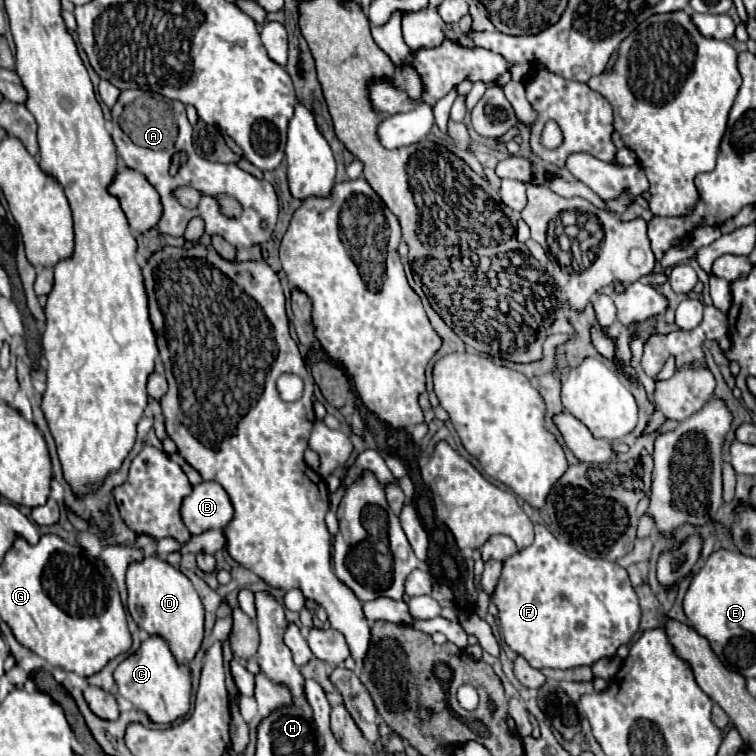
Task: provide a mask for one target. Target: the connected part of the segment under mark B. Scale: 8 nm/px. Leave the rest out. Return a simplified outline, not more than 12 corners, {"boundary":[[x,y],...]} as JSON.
{"boundary":[[200,482],[182,502],[190,534],[222,530],[234,516],[218,482]]}

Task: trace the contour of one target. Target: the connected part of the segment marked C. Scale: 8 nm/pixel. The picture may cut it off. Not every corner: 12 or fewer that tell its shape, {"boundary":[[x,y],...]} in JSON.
{"boundary":[[162,636],[118,664],[120,694],[152,722],[190,708],[190,666]]}

